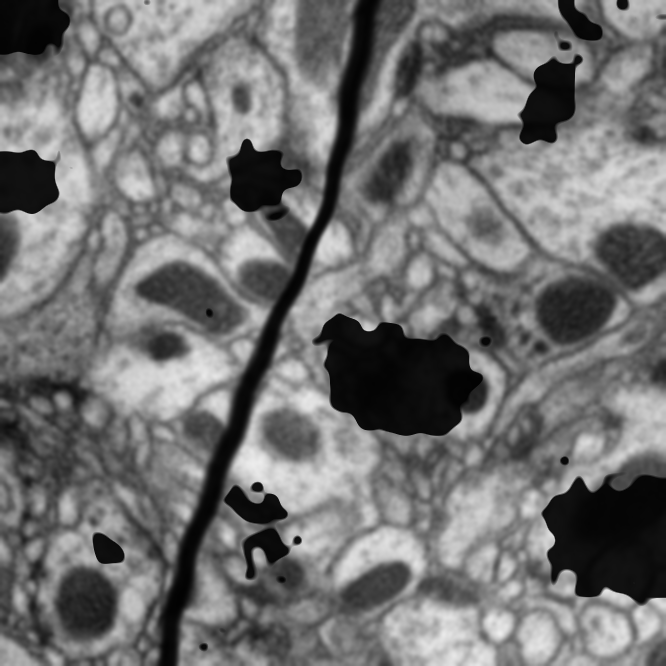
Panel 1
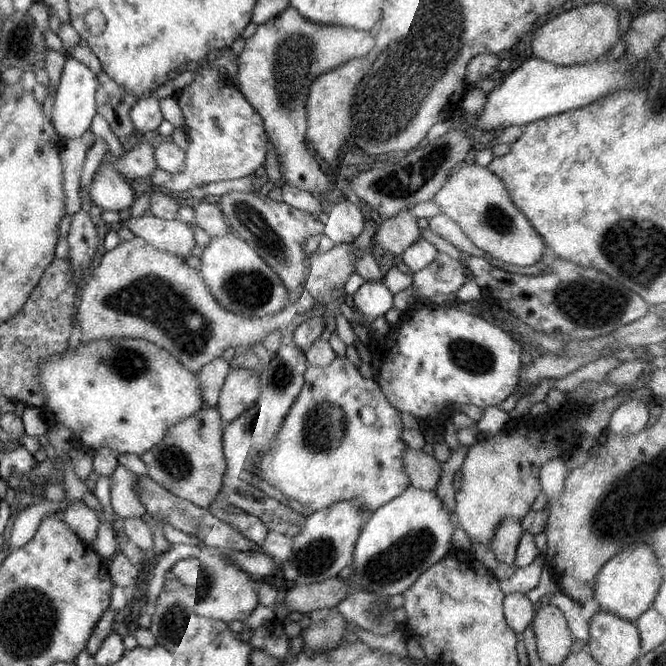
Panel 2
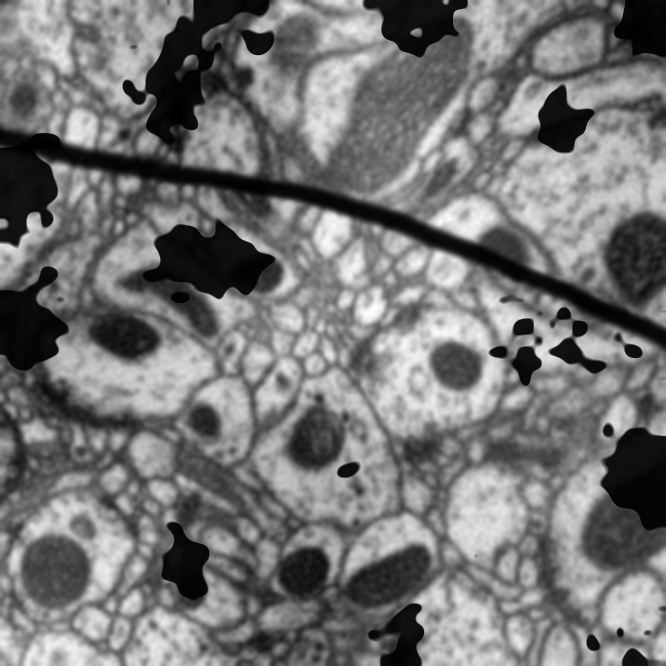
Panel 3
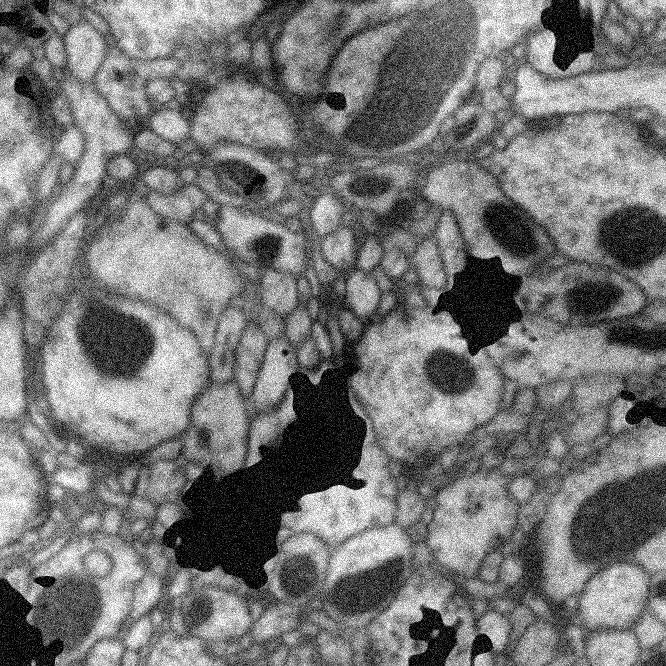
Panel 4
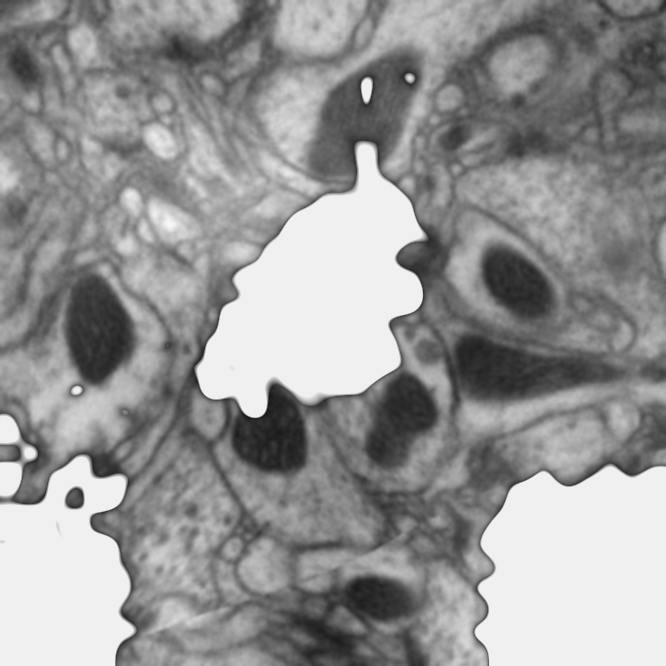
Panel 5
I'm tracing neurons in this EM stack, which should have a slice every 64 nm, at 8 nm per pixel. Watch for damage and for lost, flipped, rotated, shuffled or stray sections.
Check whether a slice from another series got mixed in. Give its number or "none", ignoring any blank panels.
none

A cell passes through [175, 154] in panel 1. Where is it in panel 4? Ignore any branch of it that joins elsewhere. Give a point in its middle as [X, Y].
[105, 135]

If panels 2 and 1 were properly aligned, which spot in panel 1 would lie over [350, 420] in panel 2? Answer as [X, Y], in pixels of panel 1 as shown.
[324, 439]

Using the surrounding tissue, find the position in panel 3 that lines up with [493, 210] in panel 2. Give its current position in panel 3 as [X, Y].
[490, 235]

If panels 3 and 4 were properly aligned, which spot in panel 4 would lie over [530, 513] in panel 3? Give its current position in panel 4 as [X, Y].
[520, 509]

